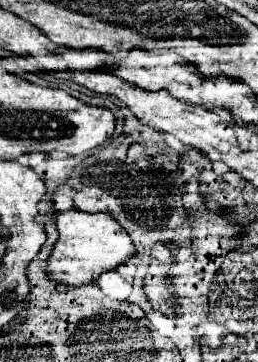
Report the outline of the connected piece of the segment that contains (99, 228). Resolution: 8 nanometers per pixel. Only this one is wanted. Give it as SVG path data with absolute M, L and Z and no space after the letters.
M63 211L57 213L59 239L47 261L47 275L65 285L85 285L93 283L99 275L115 271L121 263L135 255L135 245L127 231L105 213L83 213L83 211Z

